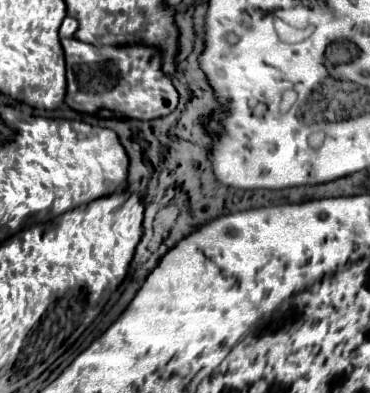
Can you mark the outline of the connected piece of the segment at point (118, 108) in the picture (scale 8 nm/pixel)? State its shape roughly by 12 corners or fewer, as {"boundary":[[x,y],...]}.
{"boundary":[[59,30],[73,110],[155,120],[177,106],[159,48]]}

